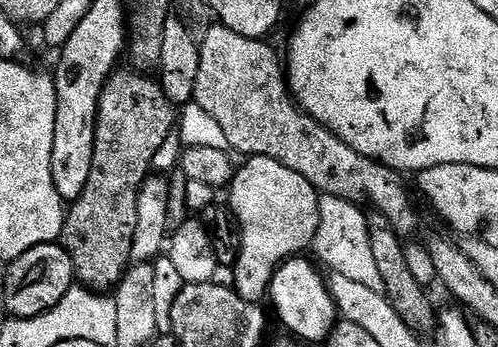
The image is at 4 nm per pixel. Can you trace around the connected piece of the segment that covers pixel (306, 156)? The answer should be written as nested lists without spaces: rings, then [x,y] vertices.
[[[212,25],[199,43],[200,68],[193,102],[221,125],[221,133],[225,133],[232,152],[281,161],[285,169],[301,173],[323,195],[347,199],[356,205],[363,205],[368,199],[378,214],[389,217],[389,223],[401,237],[411,237],[407,235],[418,229],[419,215],[407,192],[403,180],[406,178],[393,168],[357,153],[308,115],[295,102],[281,55],[267,43],[243,37],[222,25]]]

